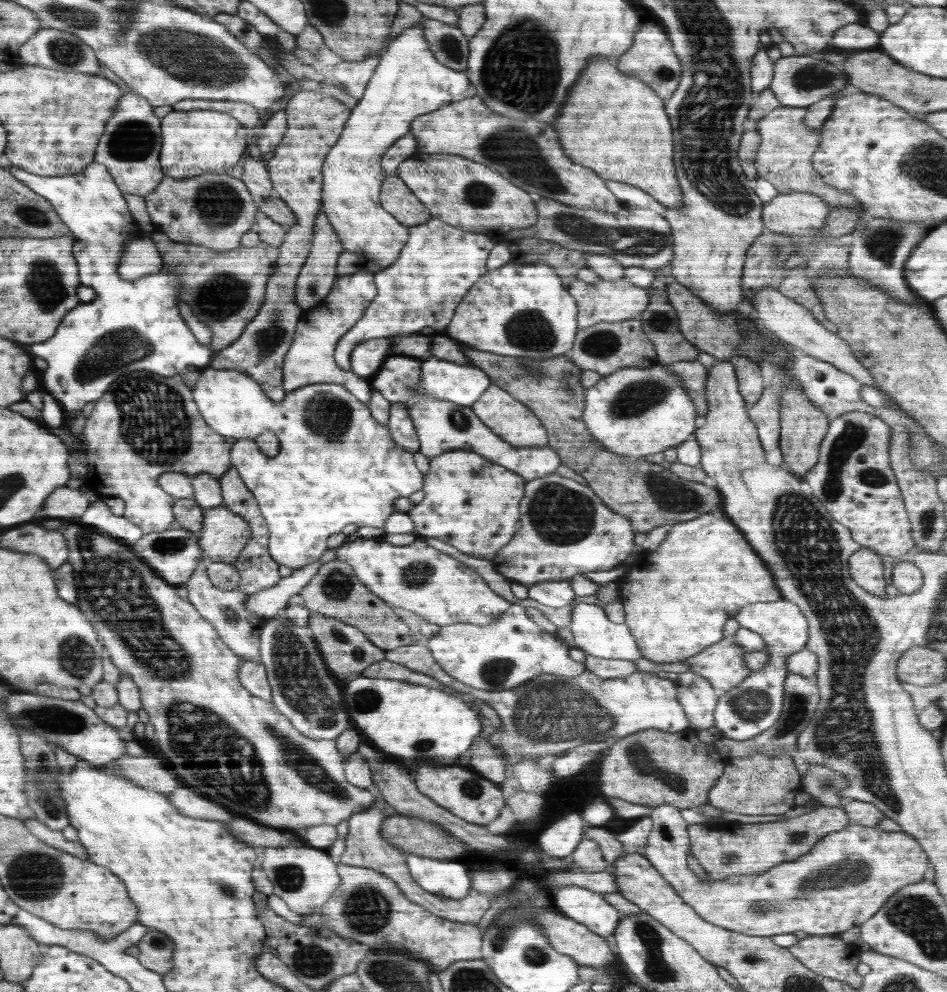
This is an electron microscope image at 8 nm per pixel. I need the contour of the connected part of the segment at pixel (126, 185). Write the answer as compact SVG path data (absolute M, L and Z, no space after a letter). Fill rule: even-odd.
M129 87L117 104L115 114L95 150L94 161L107 167L119 189L124 193L145 197L158 188L159 182L165 176L159 162L162 151L162 142L160 142L162 119L153 114L154 107L148 99Z

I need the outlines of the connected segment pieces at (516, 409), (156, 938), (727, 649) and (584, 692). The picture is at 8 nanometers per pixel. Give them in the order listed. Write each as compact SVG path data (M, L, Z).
M498 386L490 387L471 406L474 414L489 426L498 436L515 447L541 447L547 445L548 435L539 418L520 401L501 390Z
M150 928L140 939L137 947L139 948L137 959L144 968L161 975L171 972L174 965L175 944L164 931Z
M723 637L720 642L687 658L685 662L690 665L689 672L705 678L721 693L738 686L750 676L751 670L744 662L747 652L735 641L735 638Z
M586 668L575 677L543 674L511 689L486 691L477 695L496 710L503 722L502 728L491 736L493 742L497 742L496 747L500 747L506 755L508 766L522 761L538 761L547 755L564 754L584 744L603 742L608 738L622 739L644 730L662 730L666 734L681 732L689 724L677 697L675 682L638 670L618 678L602 678Z

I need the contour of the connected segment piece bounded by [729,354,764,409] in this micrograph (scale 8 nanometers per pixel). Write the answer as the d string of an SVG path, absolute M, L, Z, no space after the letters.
M734 356L729 360L736 373L738 393L744 399L746 408L752 408L764 391L764 380L760 375L760 365L752 362L747 356Z

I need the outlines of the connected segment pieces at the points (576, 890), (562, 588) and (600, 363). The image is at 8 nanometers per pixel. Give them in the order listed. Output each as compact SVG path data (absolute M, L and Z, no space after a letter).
M571 884L554 890L551 897L558 912L586 925L592 932L613 943L613 932L621 913L602 895Z
M570 580L539 582L527 589L528 598L550 608L562 608L577 598Z
M638 318L621 322L600 322L578 330L573 347L568 354L570 360L581 370L595 370L604 377L621 368L631 366L650 368L659 362L655 346L644 334Z

